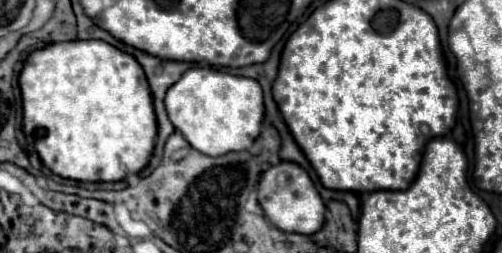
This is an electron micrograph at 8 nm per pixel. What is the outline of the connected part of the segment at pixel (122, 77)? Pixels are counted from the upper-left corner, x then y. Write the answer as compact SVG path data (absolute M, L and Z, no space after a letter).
M95 39L51 43L25 59L19 89L23 101L23 133L27 141L33 137L35 151L55 175L75 181L121 181L147 165L155 145L157 121L149 83L141 65L131 55Z

